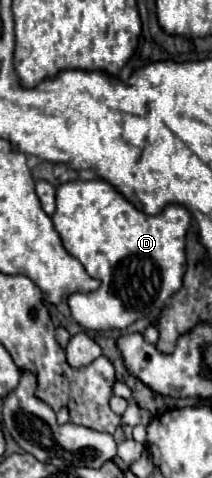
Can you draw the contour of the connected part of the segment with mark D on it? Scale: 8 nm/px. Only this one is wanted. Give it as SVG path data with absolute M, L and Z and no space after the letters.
M74 180L74 182L66 182L66 184L60 184L60 186L58 186L58 190L56 190L56 212L52 214L52 222L54 222L56 232L58 232L60 238L62 238L64 248L68 250L68 254L72 254L76 260L80 260L80 264L86 268L86 272L88 272L90 278L96 278L96 280L102 282L100 288L94 290L94 292L74 292L74 294L70 294L70 296L66 298L66 304L68 304L68 308L70 308L70 314L72 314L72 318L74 318L80 326L84 326L84 328L88 328L88 330L122 330L122 328L128 328L132 322L136 322L136 320L140 320L140 318L144 318L144 316L156 316L156 314L162 310L162 306L166 304L166 300L168 300L174 292L180 290L180 286L182 286L182 276L184 276L184 268L186 268L184 238L186 238L186 230L188 230L188 226L190 226L190 212L188 212L182 204L168 204L160 214L156 214L156 216L146 216L144 212L136 210L124 196L120 196L120 192L116 192L108 182L104 182L104 180Z

